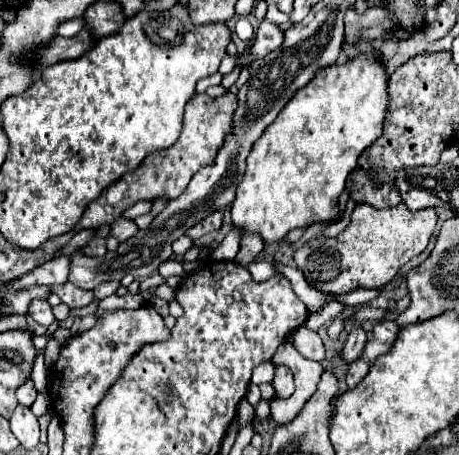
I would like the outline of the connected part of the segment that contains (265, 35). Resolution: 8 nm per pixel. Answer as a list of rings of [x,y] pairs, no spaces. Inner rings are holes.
[[[263,20],[259,30],[255,32],[255,40],[253,40],[253,52],[249,56],[239,56],[237,64],[247,66],[251,60],[261,60],[263,56],[267,56],[269,52],[273,52],[275,48],[279,48],[283,44],[283,30],[279,28],[279,24],[273,24],[269,20]]]

